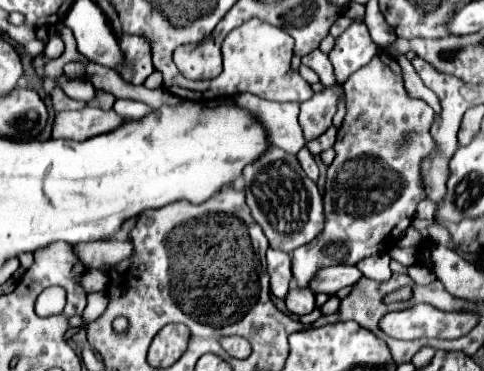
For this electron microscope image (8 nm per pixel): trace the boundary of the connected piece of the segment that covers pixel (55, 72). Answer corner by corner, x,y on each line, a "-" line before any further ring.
49,58
49,60
45,62
45,74
43,74
43,76
45,76
45,78
49,78
49,76
57,78
57,76
61,76
61,74
63,74
63,70
61,70
63,64
65,64
63,58
57,58
57,60
51,60
51,58

